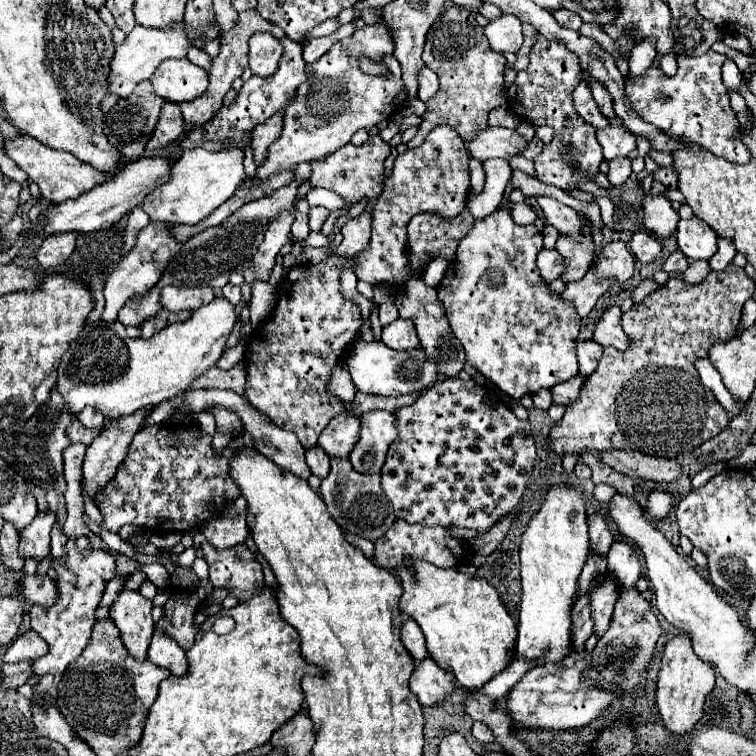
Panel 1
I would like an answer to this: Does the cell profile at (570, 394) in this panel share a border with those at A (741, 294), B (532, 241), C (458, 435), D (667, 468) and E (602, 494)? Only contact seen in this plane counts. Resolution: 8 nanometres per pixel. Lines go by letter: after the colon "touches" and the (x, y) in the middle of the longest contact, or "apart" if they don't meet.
A: touches (577, 394)
B: touches (565, 380)
C: apart
D: apart
E: apart

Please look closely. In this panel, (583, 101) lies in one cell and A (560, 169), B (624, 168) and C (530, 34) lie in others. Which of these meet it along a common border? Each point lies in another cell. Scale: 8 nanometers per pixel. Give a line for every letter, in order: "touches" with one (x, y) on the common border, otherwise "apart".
A: touches (578, 112)
B: apart
C: apart

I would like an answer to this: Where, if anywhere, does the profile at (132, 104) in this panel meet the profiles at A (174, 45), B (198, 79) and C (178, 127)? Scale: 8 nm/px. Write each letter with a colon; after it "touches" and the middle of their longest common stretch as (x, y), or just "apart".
A: touches (134, 88)
B: touches (156, 91)
C: touches (155, 126)

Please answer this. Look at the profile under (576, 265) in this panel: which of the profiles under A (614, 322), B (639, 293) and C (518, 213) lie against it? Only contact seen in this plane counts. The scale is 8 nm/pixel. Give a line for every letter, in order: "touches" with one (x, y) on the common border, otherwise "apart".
A: apart
B: apart
C: apart

